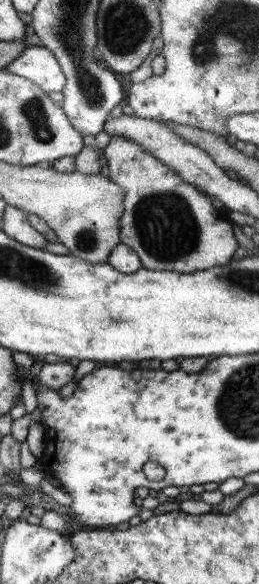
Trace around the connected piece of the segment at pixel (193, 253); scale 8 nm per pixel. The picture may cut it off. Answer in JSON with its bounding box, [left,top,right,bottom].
[101,137,238,273]

